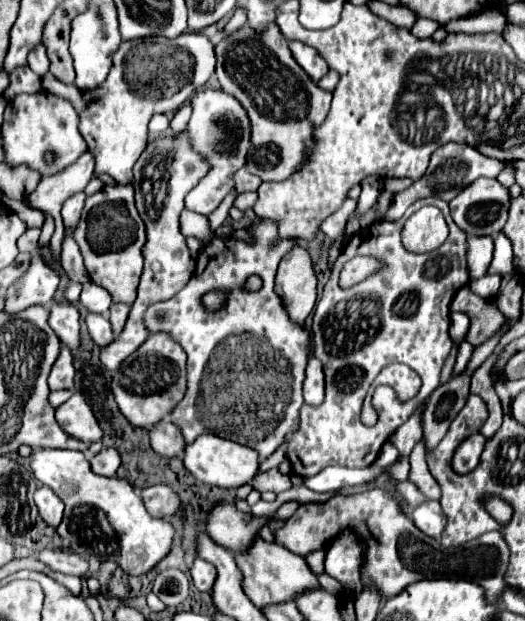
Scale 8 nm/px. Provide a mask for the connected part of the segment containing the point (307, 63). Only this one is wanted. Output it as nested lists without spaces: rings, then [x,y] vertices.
[[[290,42],[290,52],[294,60],[300,64],[300,68],[314,82],[318,82],[328,72],[328,64],[324,64],[324,58],[314,48],[308,48],[306,44],[300,44],[300,42]]]

